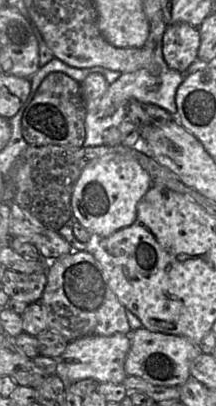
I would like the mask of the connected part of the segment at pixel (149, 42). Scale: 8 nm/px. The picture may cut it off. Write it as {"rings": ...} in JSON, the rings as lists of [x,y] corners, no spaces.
{"rings":[[[156,16],[150,24],[150,33],[143,46],[152,52],[155,62],[159,65],[159,76],[154,77],[150,75],[146,69],[122,73],[115,82],[109,85],[106,93],[103,95],[96,108],[87,110],[85,117],[86,137],[83,146],[94,147],[104,145],[103,132],[110,127],[118,127],[127,119],[126,105],[130,99],[135,99],[142,105],[155,104],[165,109],[168,113],[176,115],[177,106],[175,96],[177,89],[185,80],[186,74],[171,69],[163,57],[163,35],[166,28],[167,24],[164,21],[163,16]]]}

